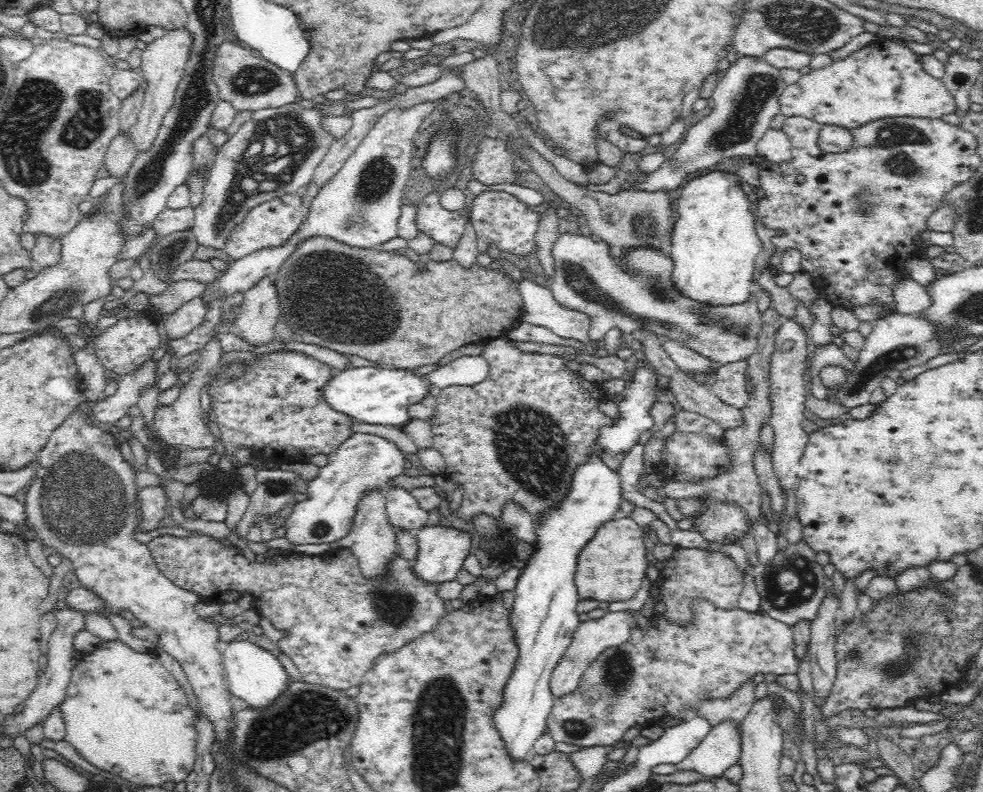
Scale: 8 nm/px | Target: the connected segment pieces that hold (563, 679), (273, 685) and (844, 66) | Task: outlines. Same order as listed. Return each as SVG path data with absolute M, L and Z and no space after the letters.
M606 609L598 618L588 618L580 622L570 631L568 644L565 646L564 654L560 660L555 662L551 668L547 682L548 688L553 696L558 696L571 690L577 685L581 672L592 662L605 648L625 643L631 635L635 626L634 614L631 610Z
M230 640L218 642L222 655L221 666L227 681L228 692L245 700L250 707L266 709L282 693L286 693L287 684L291 681L284 666L266 649L246 640Z
M896 38L866 44L842 60L832 60L822 68L810 68L794 84L786 83L784 90L776 96L778 110L784 116L804 117L851 130L884 116L940 119L944 114L954 113L954 98L940 79L924 70L920 59L914 50L906 46L906 41Z

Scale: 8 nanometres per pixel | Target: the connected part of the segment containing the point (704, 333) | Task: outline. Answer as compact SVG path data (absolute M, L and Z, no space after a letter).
M559 233L552 246L554 258L554 274L547 280L546 286L550 289L556 302L566 308L577 310L588 318L588 334L590 336L602 336L606 330L598 330L602 326L623 330L632 334L636 331L647 330L662 338L672 339L684 344L694 352L705 356L710 361L724 364L734 361L743 361L756 347L757 334L763 328L763 317L758 311L757 298L753 293L745 301L739 303L706 303L700 299L694 299L686 293L682 293L676 283L672 282L673 260L662 249L652 247L652 262L646 260L642 268L642 276L626 275L625 269L614 263L614 256L608 241L601 238L593 240L592 237L580 235L580 233Z

